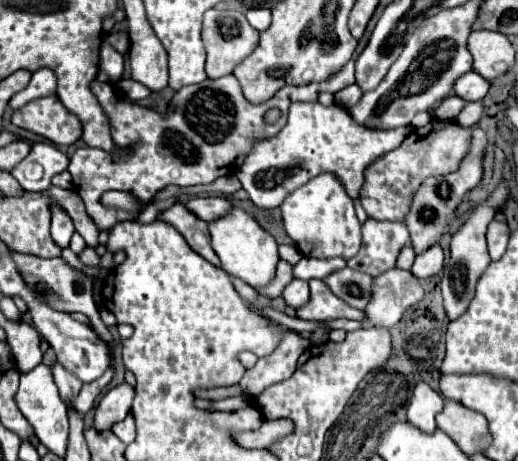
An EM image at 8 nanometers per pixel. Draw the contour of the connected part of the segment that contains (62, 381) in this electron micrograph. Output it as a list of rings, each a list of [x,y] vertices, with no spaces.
[[[54,362],[50,368],[52,368],[52,376],[54,376],[54,382],[56,382],[58,390],[60,390],[62,400],[74,398],[76,392],[80,392],[82,382],[76,376],[72,376],[72,372],[64,370],[64,366],[60,366],[58,362]]]

